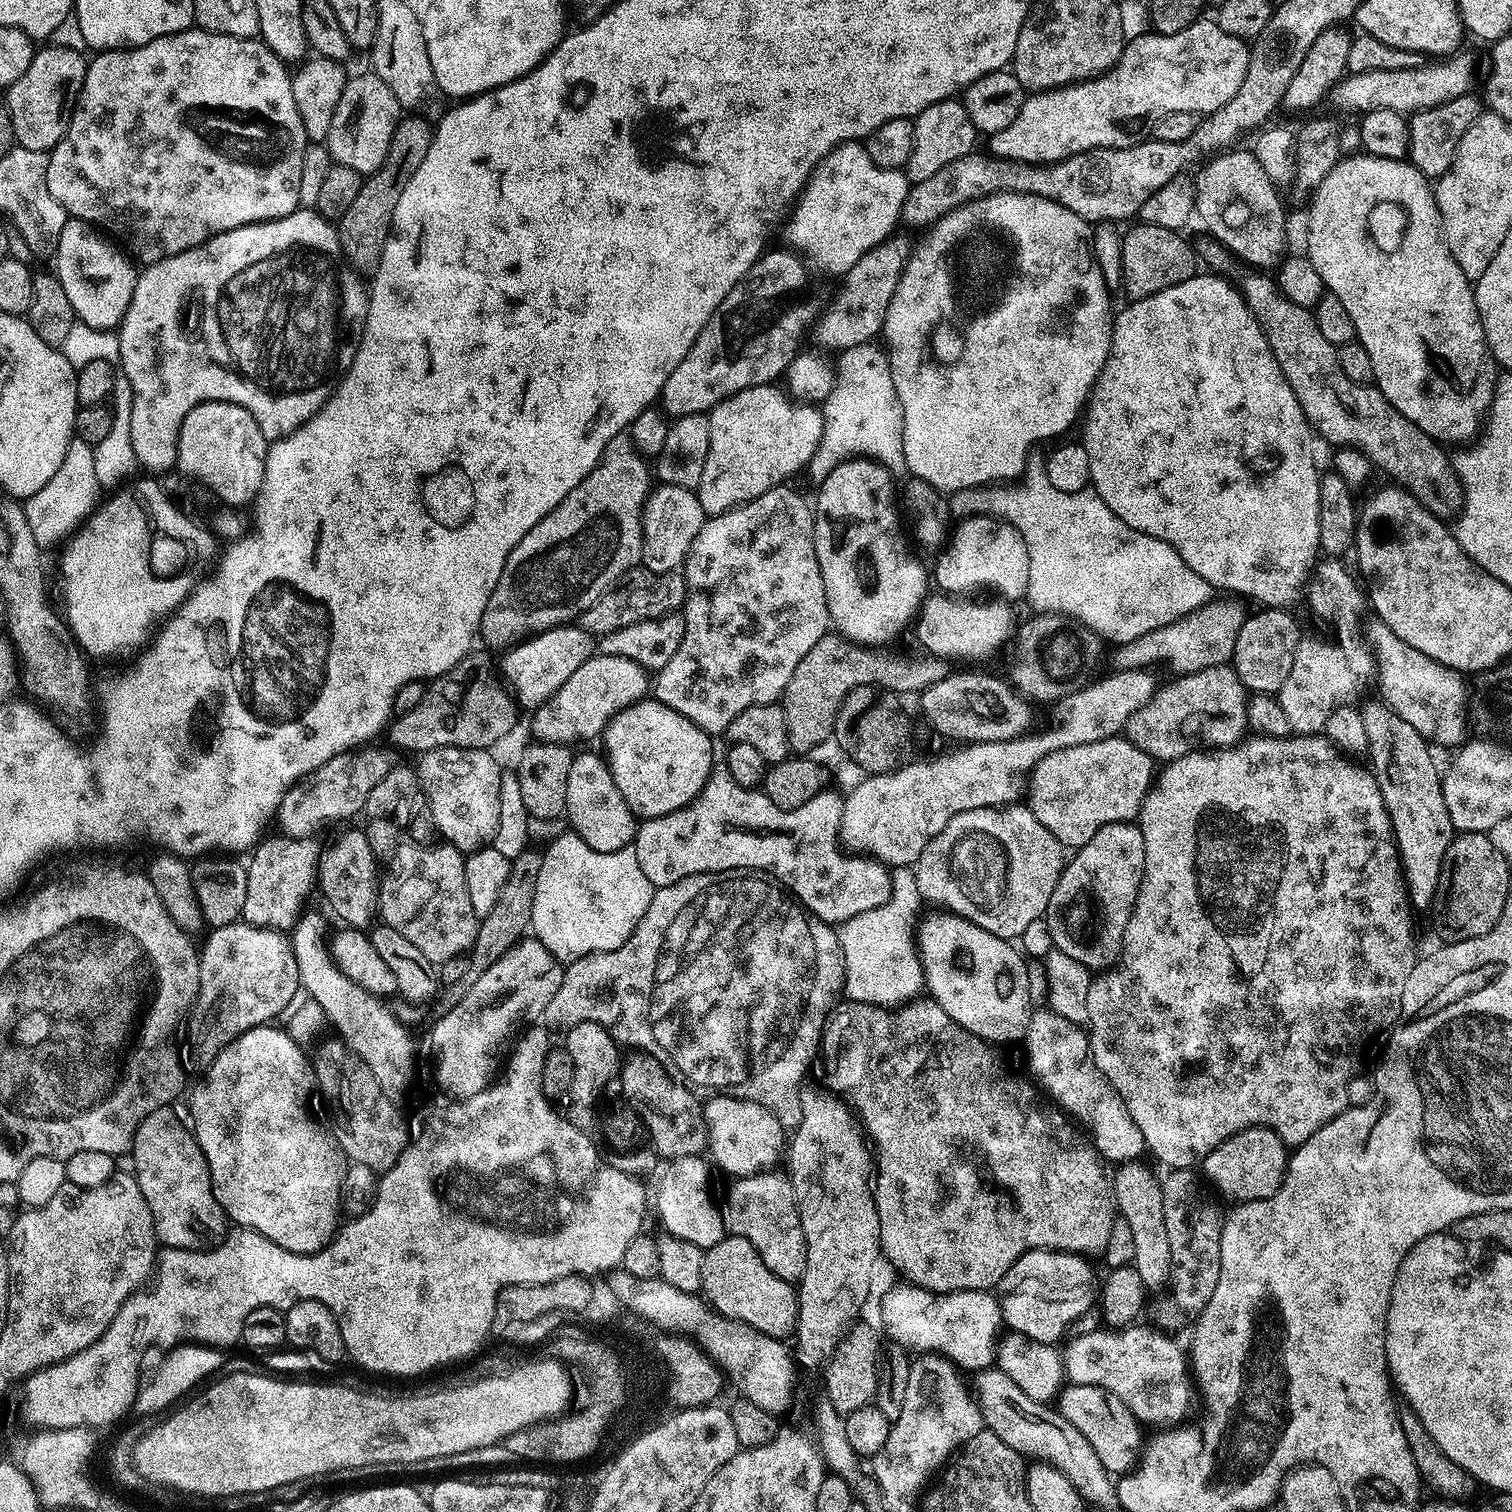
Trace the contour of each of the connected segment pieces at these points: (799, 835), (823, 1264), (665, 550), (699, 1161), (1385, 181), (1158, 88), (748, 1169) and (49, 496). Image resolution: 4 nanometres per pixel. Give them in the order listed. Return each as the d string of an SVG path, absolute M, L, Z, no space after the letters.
M716 766L713 767L702 790L686 806L653 820L644 820L637 827L634 847L638 866L642 866L646 878L650 878L653 889L656 890L666 890L682 878L703 872L725 872L735 868L772 868L773 874L781 880L777 881L811 915L833 926L839 926L863 911L880 907L893 897L893 873L885 865L860 854L845 854L842 851L839 838L843 809L841 793L825 790L810 798L810 802L806 802L798 810L787 812L774 806L774 802L770 802L770 798L765 796L763 791L738 786L728 767Z
M801 1087L800 1090L802 1122L794 1129L786 1148L786 1172L796 1191L796 1209L800 1211L800 1225L806 1242L806 1270L798 1281L794 1356L801 1365L819 1365L827 1361L837 1341L859 1317L856 1315L867 1302L868 1291L872 1288L872 1271L876 1268L876 1259L879 1261L882 1253L873 1184L874 1156L866 1133L853 1109L836 1093L808 1087Z
M669 484L653 487L644 501L642 517L644 545L640 559L643 567L655 572L677 571L687 558L694 538L698 538L698 530L702 530L705 519L700 500L693 489Z
M703 1155L687 1156L667 1165L668 1169L660 1180L660 1193L656 1196L656 1212L664 1223L663 1231L667 1235L694 1242L694 1246L707 1250L724 1239L726 1229L721 1201L712 1197L713 1169L704 1159Z
M1367 154L1359 155L1345 155L1337 160L1335 166L1326 174L1326 178L1322 178L1316 191L1311 193L1312 209L1308 212L1308 249L1306 249L1308 261L1312 263L1314 270L1318 270L1325 289L1336 296L1338 302L1342 302L1342 306L1346 306L1350 319L1354 322L1356 340L1362 346L1366 346L1366 354L1370 354L1370 363L1374 366L1372 379L1381 394L1402 415L1410 418L1410 422L1414 422L1418 430L1422 430L1433 440L1443 442L1445 445L1456 444L1459 440L1471 441L1481 431L1482 421L1488 407L1492 405L1498 375L1498 365L1489 353L1486 334L1482 330L1482 318L1478 314L1473 281L1468 280L1466 274L1462 274L1462 266L1458 266L1458 262L1454 262L1454 254L1450 254L1450 246L1444 238L1444 227L1436 205L1436 194L1429 177L1422 175L1407 159L1391 160Z
M1197 18L1178 30L1178 34L1145 34L1134 38L1125 43L1124 53L1109 72L1095 76L1093 80L1025 95L1018 118L1014 118L1006 130L991 133L991 155L1021 160L1023 164L1054 164L1067 156L1089 152L1091 148L1129 148L1141 144L1155 133L1156 123L1166 114L1207 114L1226 106L1226 102L1238 94L1242 78L1246 78L1249 51L1245 41L1234 34L1226 34L1226 30L1212 18Z
M733 1096L711 1097L713 1100L704 1100L704 1121L708 1127L707 1151L712 1152L711 1159L716 1159L715 1167L729 1172L729 1177L739 1178L753 1176L755 1172L763 1171L780 1154L786 1144L786 1129L780 1125L778 1118L770 1114L770 1110L764 1109L757 1102L739 1100Z
M73 438L70 446L66 446L66 458L62 458L62 466L58 466L54 478L50 478L50 482L46 482L38 494L23 501L26 522L30 522L30 534L34 534L34 542L40 544L41 549L48 550L51 544L59 540L67 541L96 511L100 495L102 489L94 470L94 447Z

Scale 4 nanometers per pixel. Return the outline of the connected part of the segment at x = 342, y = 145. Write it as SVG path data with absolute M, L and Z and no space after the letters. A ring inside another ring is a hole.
M365 72L365 76L353 75L345 84L330 122L326 147L335 163L350 166L350 170L358 170L362 174L371 174L380 169L386 158L386 150L390 150L390 138L394 138L402 109L388 84L382 82L375 72Z

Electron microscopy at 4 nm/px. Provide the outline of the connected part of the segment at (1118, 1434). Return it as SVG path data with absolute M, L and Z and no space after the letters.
M1069 1383L1060 1389L1059 1400L1059 1412L1066 1418L1066 1422L1070 1422L1070 1426L1074 1426L1074 1430L1081 1432L1082 1438L1086 1438L1090 1446L1094 1446L1098 1462L1102 1462L1108 1473L1124 1474L1133 1467L1142 1450L1142 1436L1140 1440L1142 1424L1122 1404L1121 1399L1098 1386Z

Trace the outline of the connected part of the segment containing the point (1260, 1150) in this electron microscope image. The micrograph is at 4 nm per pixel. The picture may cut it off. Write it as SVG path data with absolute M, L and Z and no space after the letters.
M1248 1128L1232 1135L1202 1162L1203 1175L1233 1203L1268 1200L1277 1192L1287 1168L1288 1148L1271 1128Z

